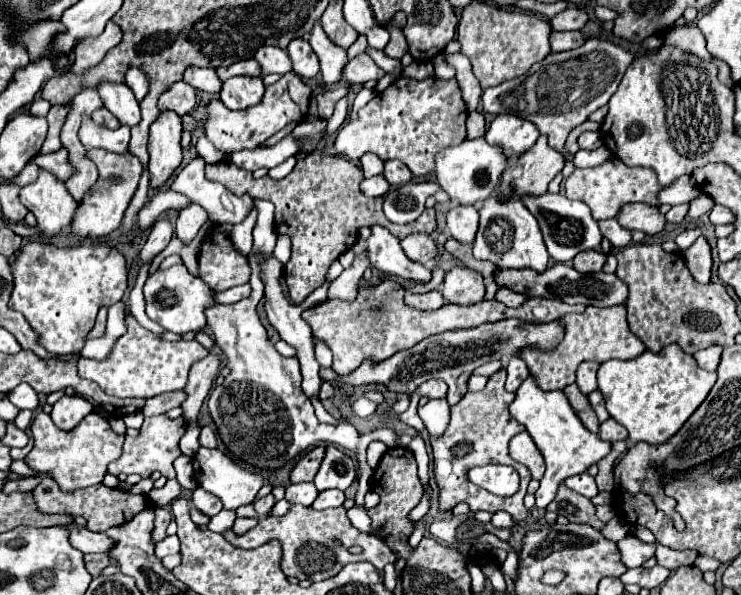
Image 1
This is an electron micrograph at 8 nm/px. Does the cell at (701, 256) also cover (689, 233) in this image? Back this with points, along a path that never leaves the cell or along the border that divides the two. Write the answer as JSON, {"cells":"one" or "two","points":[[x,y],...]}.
{"cells":"two","points":[[680,252],[686,251],[692,244],[694,244],[694,242],[701,235]]}

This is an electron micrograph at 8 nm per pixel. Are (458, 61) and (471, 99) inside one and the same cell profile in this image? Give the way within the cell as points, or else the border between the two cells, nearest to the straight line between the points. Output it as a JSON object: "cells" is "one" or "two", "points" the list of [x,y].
{"cells":"one","points":[[469,80]]}

